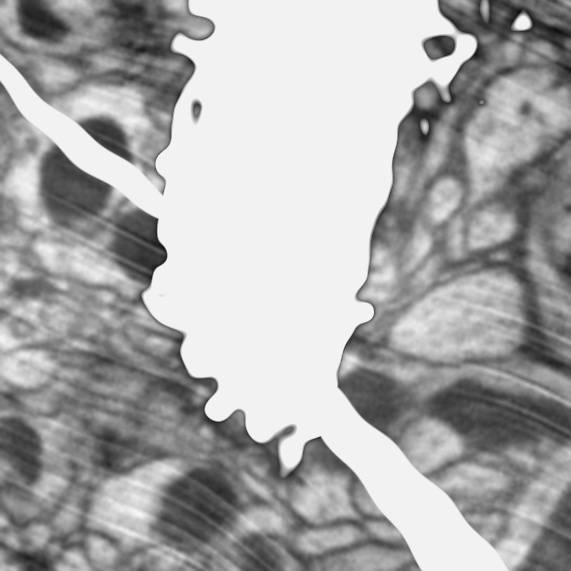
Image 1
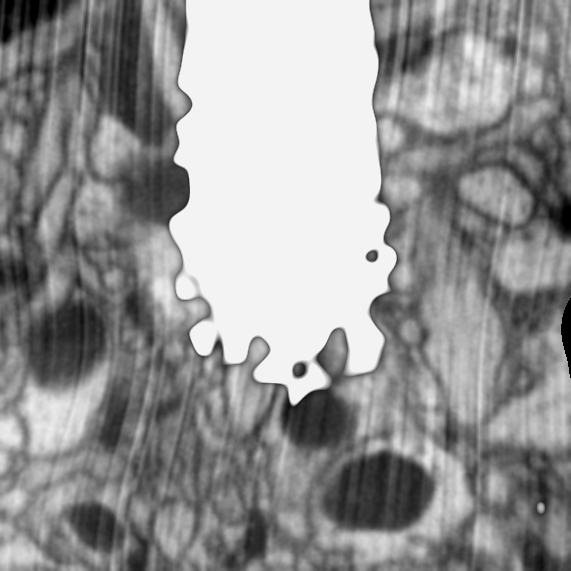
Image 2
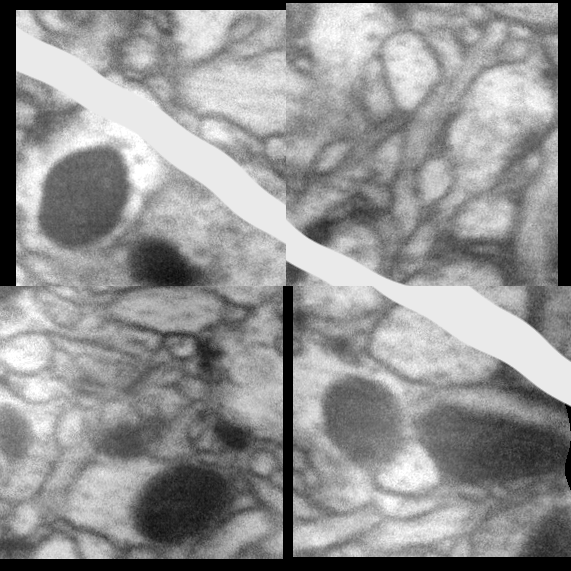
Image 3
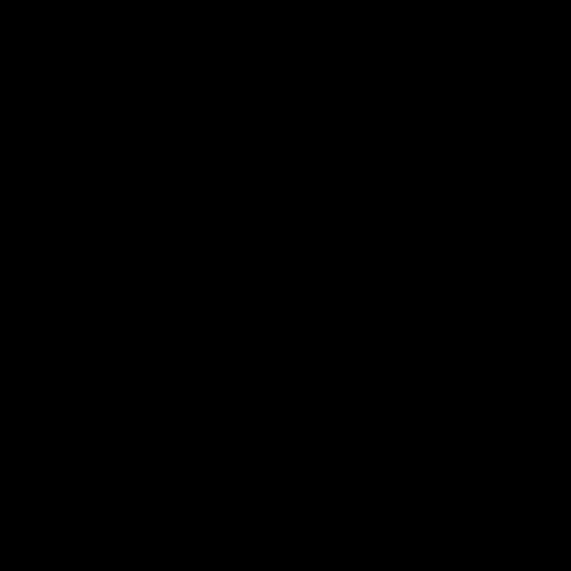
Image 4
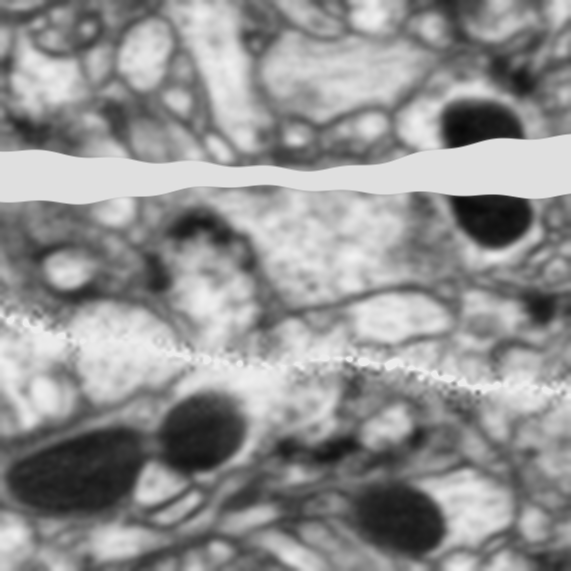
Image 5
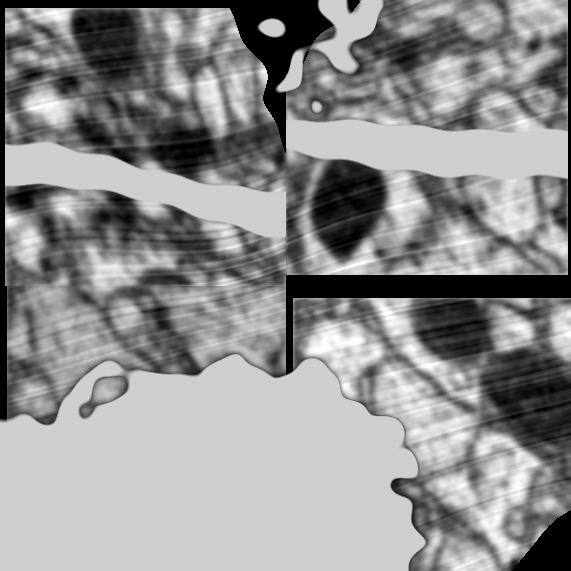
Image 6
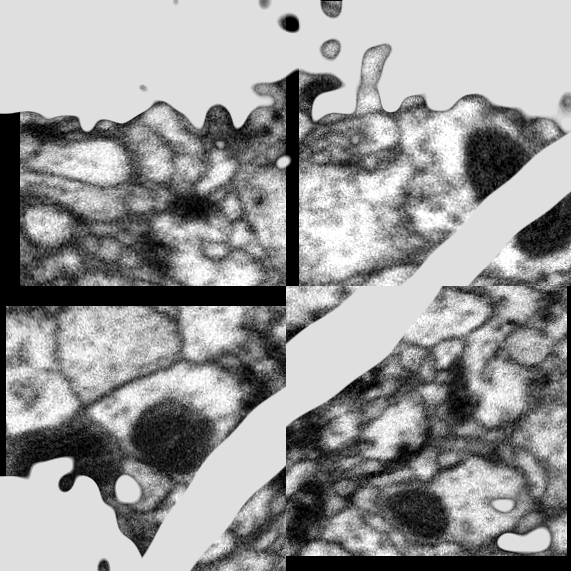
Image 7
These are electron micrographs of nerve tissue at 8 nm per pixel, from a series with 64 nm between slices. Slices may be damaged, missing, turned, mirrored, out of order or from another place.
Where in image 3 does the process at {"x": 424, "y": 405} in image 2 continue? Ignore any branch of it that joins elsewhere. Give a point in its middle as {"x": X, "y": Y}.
{"x": 212, "y": 130}

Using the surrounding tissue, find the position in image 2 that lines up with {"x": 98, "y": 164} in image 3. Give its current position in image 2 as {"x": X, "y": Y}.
{"x": 414, "y": 486}

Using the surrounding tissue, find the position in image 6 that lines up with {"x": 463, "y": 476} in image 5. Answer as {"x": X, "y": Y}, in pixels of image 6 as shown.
{"x": 35, "y": 13}

